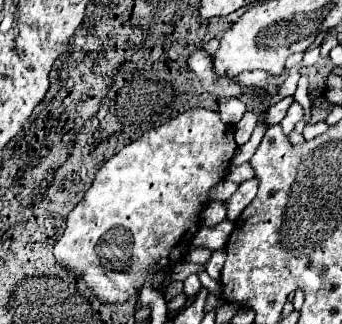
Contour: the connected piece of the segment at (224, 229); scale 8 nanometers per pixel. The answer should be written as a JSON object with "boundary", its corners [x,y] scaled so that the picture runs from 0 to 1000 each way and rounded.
{"boundary":[[[652,679],[629,698],[594,698],[594,704],[582,704],[582,722],[570,722],[564,759],[605,765],[617,778],[658,765],[675,710],[681,710],[681,685],[670,685],[670,679]]]}

